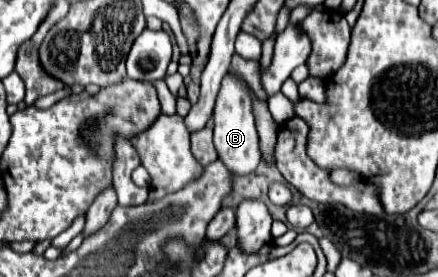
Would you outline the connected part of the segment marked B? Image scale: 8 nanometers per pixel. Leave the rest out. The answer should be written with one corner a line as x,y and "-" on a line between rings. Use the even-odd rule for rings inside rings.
227,74
221,82
213,120
215,120
213,142
215,142
217,156
225,164
225,168
233,176
247,176
247,174
255,172
255,168
261,162
261,150
259,150
259,136
257,136
257,128
255,128
255,116
251,110
251,98
249,98
247,86
243,82
239,82
233,74

